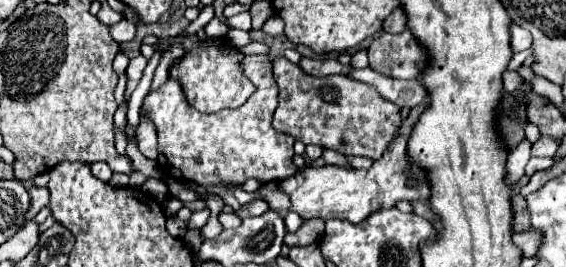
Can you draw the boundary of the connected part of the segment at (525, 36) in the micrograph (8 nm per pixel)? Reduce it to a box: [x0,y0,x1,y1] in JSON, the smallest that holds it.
[511,25,531,53]

